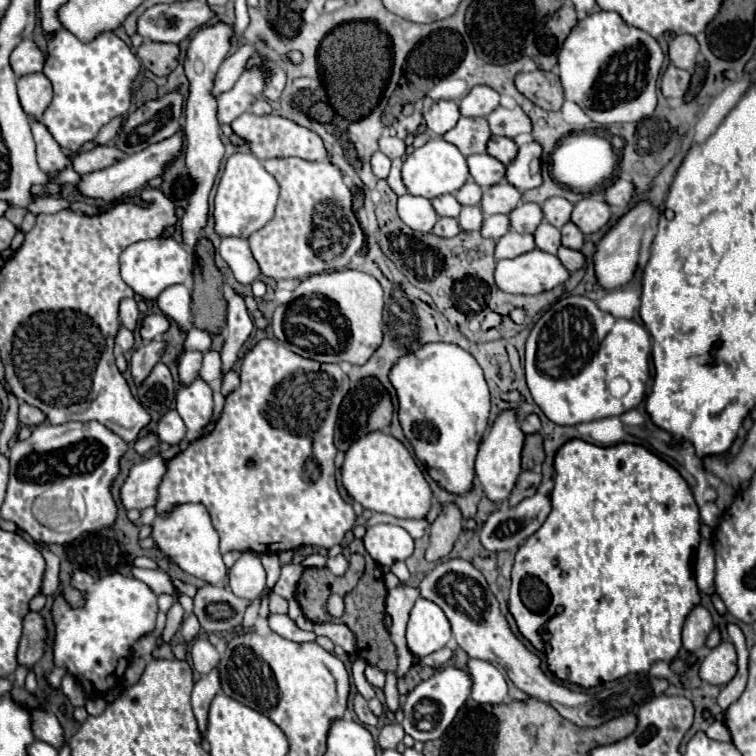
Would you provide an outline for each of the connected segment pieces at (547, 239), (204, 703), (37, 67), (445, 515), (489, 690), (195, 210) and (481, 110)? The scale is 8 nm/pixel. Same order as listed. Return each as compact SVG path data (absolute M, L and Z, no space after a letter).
M543 222L539 224L539 228L535 230L535 244L539 250L549 252L549 254L557 254L559 246L561 246L561 230Z
M219 668L211 670L207 676L201 676L195 682L193 694L191 694L191 704L193 704L193 712L199 724L201 734L205 734L207 728L207 712L209 712L209 704L215 698L215 694L221 692L221 680L219 680Z
M23 40L11 52L11 68L17 76L25 76L31 72L41 72L45 62L45 54L33 40Z
M445 504L443 512L431 524L429 548L425 552L425 558L429 562L437 562L445 558L453 550L459 532L461 532L461 512L455 504Z
M469 660L467 664L471 678L473 678L473 690L471 698L479 704L503 704L507 702L507 682L503 674L487 660Z
M215 22L215 24L207 24L201 26L187 48L187 56L185 56L185 74L191 82L189 86L189 98L185 102L185 132L187 132L187 170L189 170L189 178L193 182L193 192L189 198L189 206L181 218L181 230L183 230L183 244L189 248L191 256L195 254L197 242L201 240L201 232L207 226L207 218L209 218L209 192L213 188L215 176L219 172L219 164L221 158L225 154L223 144L221 144L221 130L219 124L215 120L215 98L211 96L211 84L215 78L215 72L219 68L219 64L227 58L229 50L231 50L231 40L233 40L233 26L227 22Z
M475 86L459 104L461 116L489 116L499 106L499 94L489 86Z

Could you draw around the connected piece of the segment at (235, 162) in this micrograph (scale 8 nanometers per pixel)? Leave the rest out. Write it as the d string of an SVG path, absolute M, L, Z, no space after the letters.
M235 152L229 156L225 164L225 172L219 180L215 194L215 230L221 238L225 236L241 236L249 238L255 230L259 230L267 220L271 220L275 202L279 196L277 180L263 168L263 164L249 152Z

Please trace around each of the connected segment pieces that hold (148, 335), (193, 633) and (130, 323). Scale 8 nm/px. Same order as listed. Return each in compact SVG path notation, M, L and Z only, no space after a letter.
M149 314L149 316L145 316L145 320L139 326L141 338L145 342L161 338L167 330L169 330L169 320L167 320L165 314Z
M191 614L189 618L183 620L183 626L181 626L181 636L185 638L185 642L191 642L199 636L199 630L201 630L201 624L197 620L195 614Z
M125 298L121 302L121 308L119 308L119 318L121 318L121 324L129 330L135 330L137 328L137 320L139 320L139 310L137 310L137 302L133 298Z

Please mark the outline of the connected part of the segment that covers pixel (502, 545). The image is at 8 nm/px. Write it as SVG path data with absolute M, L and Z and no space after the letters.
M535 494L509 510L495 510L479 532L479 540L485 550L501 552L521 546L551 512L549 496Z

